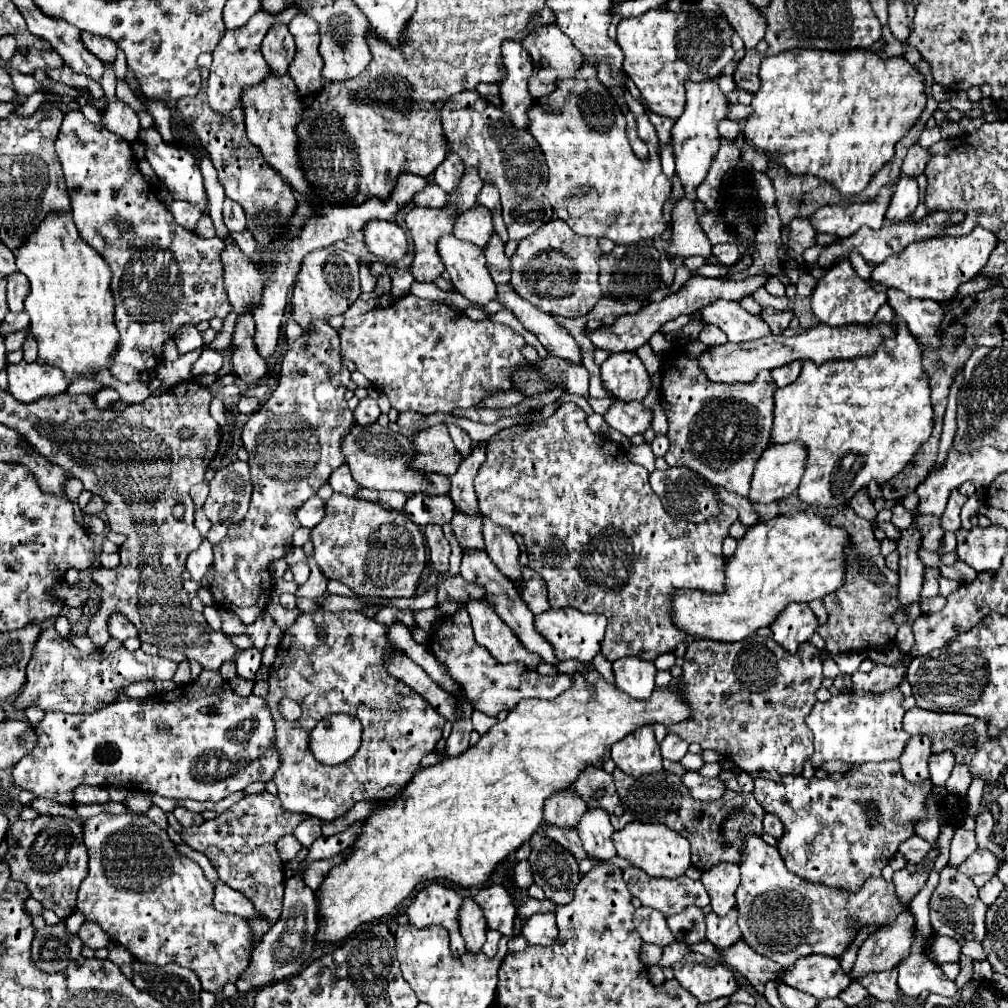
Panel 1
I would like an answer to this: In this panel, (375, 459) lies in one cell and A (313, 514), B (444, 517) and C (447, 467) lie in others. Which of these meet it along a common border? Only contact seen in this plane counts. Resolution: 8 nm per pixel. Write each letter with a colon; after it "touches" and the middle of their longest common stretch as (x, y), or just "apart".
A: apart
B: touches (419, 492)
C: touches (410, 458)

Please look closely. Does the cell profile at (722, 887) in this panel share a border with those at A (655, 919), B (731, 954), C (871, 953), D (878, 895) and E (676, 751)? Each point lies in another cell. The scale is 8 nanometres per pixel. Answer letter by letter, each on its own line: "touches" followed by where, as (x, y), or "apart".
A: apart
B: apart
C: apart
D: touches (738, 884)
E: apart

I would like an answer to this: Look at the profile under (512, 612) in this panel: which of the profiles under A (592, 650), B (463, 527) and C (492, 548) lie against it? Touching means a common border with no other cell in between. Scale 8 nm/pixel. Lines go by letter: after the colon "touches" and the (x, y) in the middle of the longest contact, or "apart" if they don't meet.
A: touches (546, 639)
B: touches (473, 550)
C: touches (499, 569)

